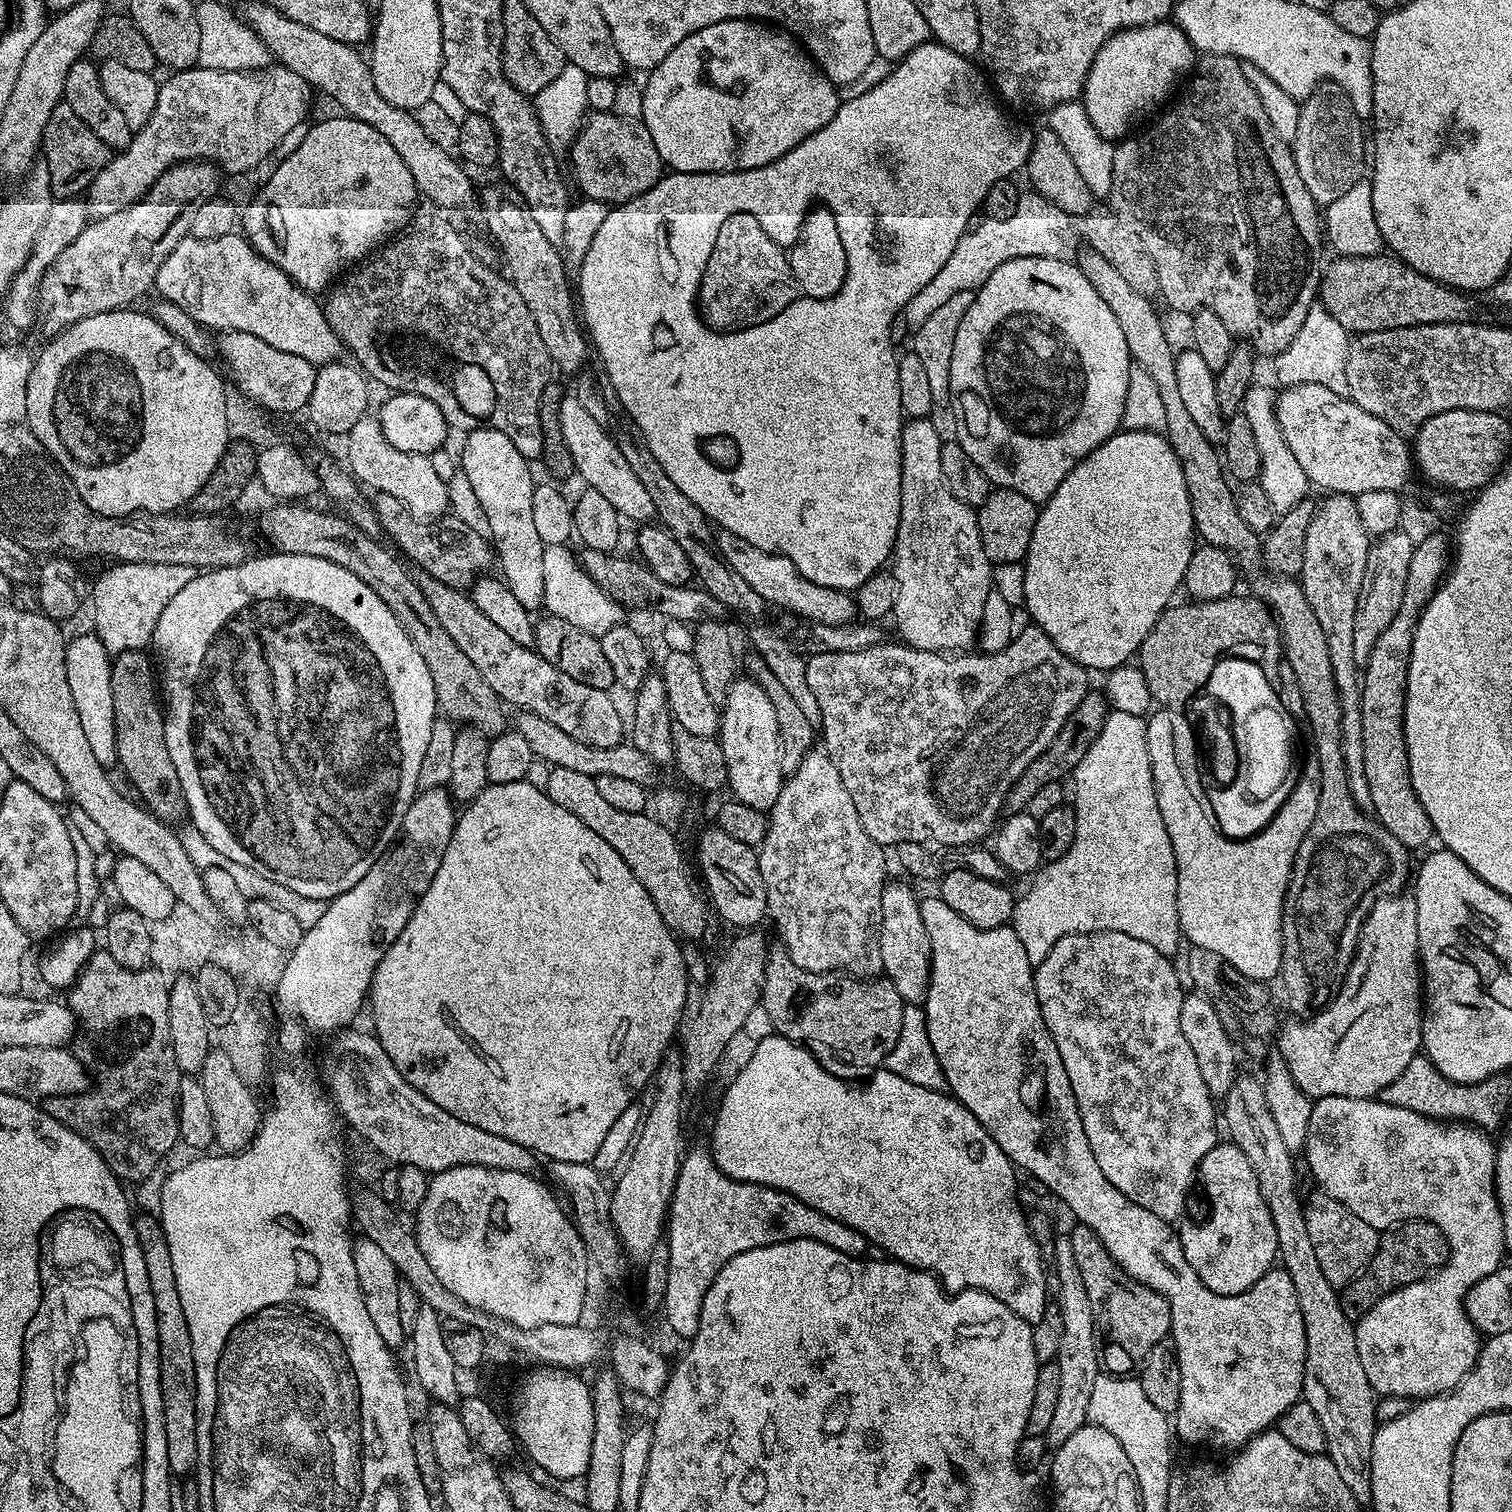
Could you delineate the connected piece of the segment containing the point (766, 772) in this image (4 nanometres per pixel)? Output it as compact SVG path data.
M737 678L732 681L732 689L722 705L718 743L722 758L726 760L731 795L746 806L754 806L754 810L765 814L771 812L785 782L786 772L782 767L782 745L773 707L755 680Z

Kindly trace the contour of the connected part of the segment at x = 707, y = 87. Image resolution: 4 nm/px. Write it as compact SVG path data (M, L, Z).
M754 20L714 22L714 26L706 26L682 38L682 42L678 42L678 46L674 46L674 50L670 50L670 54L666 54L666 58L662 58L660 65L651 69L647 76L648 81L643 81L642 84L644 93L642 123L647 130L650 130L654 146L658 148L658 154L661 155L663 163L673 172L741 172L758 166L766 166L782 158L782 154L790 154L790 150L794 150L798 142L815 136L818 130L822 130L822 126L826 126L826 122L830 122L830 118L834 118L834 114L840 109L842 103L837 85L832 83L830 77L791 35Z

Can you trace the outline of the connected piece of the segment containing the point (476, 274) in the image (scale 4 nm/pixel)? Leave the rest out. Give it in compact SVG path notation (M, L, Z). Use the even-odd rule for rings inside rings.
M439 211L424 212L413 215L407 228L403 229L395 238L387 241L383 246L375 249L359 266L353 267L339 282L331 285L328 296L328 308L326 304L326 315L330 326L338 333L340 339L344 341L345 349L356 355L355 363L373 381L376 380L386 387L392 388L393 393L413 392L422 398L430 398L434 406L438 406L444 415L444 421L453 429L469 427L468 420L476 420L477 425L496 428L522 454L529 462L536 462L543 457L544 439L542 438L542 426L540 425L540 410L544 396L544 387L548 384L548 368L550 361L542 337L538 332L538 326L532 320L531 312L526 306L526 302L519 296L515 288L503 275L498 276L491 272L474 253L468 249L460 232L447 220L447 215Z

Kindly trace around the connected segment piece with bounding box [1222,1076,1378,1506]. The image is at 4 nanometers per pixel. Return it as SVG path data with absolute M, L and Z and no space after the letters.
M1244 1076L1235 1081L1222 1097L1222 1124L1228 1127L1231 1143L1237 1144L1246 1154L1254 1174L1258 1178L1258 1186L1262 1190L1262 1198L1266 1198L1266 1206L1270 1210L1270 1218L1278 1234L1278 1260L1290 1274L1290 1282L1294 1282L1294 1290L1298 1294L1298 1306L1302 1310L1302 1322L1306 1326L1306 1354L1304 1355L1304 1390L1302 1398L1318 1414L1318 1422L1322 1424L1324 1435L1324 1452L1328 1460L1334 1462L1334 1470L1338 1470L1338 1478L1342 1478L1347 1495L1352 1496L1364 1506L1372 1503L1372 1443L1378 1427L1376 1419L1377 1393L1373 1392L1366 1378L1366 1370L1362 1370L1362 1358L1358 1358L1356 1345L1356 1329L1353 1321L1342 1310L1337 1289L1326 1282L1326 1274L1322 1274L1322 1266L1318 1266L1318 1258L1314 1254L1314 1244L1310 1242L1310 1234L1306 1231L1306 1218L1302 1196L1296 1193L1296 1168L1292 1165L1294 1153L1282 1142L1278 1126L1266 1106L1266 1094L1263 1083L1252 1076Z

